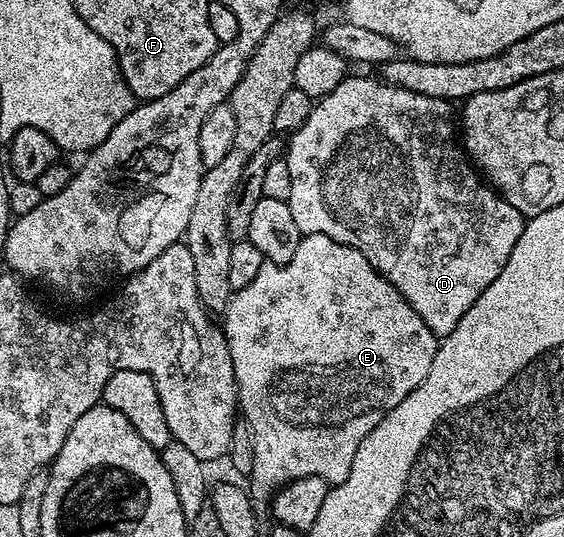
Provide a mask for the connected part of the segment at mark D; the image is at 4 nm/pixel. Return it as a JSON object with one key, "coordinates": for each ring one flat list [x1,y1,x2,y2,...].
{"coordinates":[[347,75,340,87,336,87,336,91,315,104,312,115,308,115,306,122,295,133,289,134,288,148,284,156,288,163,288,172,292,174,292,195,289,199,292,219,296,219,296,227,300,227,303,235,328,235,328,239,336,239,336,243,359,249,364,259,368,259,368,263,376,267,379,275,388,279,388,283,392,283,392,287,396,287,396,291,400,291,400,295,408,299,416,315,420,315,420,319,428,323,434,336,441,339,450,334,452,327,456,327,460,319,464,319,464,311,468,311,468,307,472,307,472,303,480,299,484,287,488,287,488,283,492,283,492,279,500,275,504,263,508,263,508,255,512,255,512,247,516,247,516,239,520,239,524,218,519,209,512,207,512,203,505,201,483,180,479,170,468,160,456,136,456,109,451,102,433,98,432,95,413,93,404,87,396,87,377,76,374,77]]}

